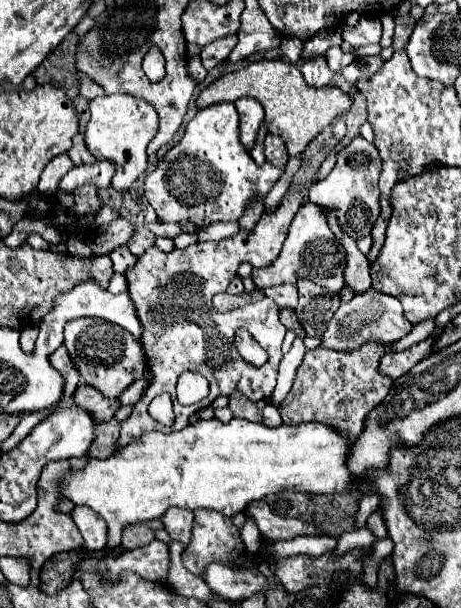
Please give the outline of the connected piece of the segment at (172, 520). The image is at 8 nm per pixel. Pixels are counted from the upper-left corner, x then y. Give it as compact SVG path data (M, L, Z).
M170 508L162 518L164 530L170 534L172 540L180 542L184 548L190 544L192 538L192 520L194 514L186 508Z

